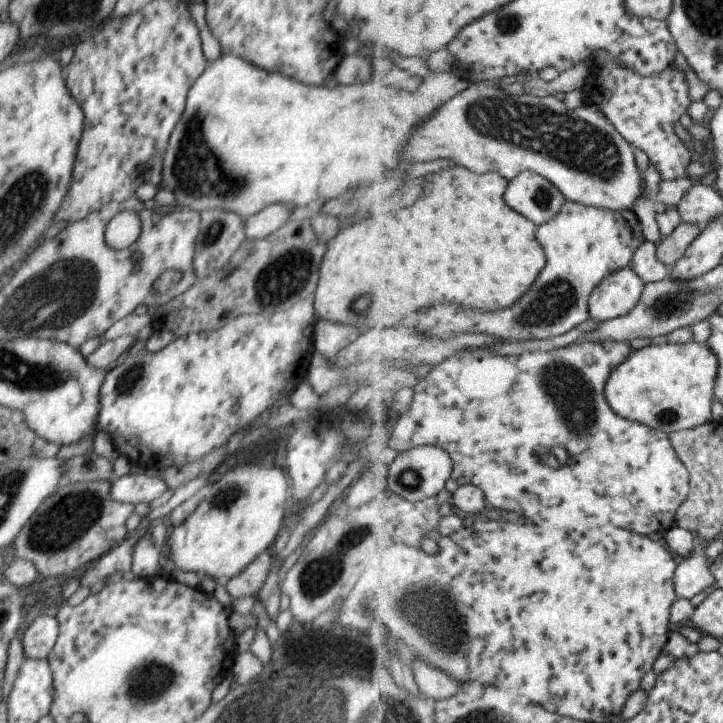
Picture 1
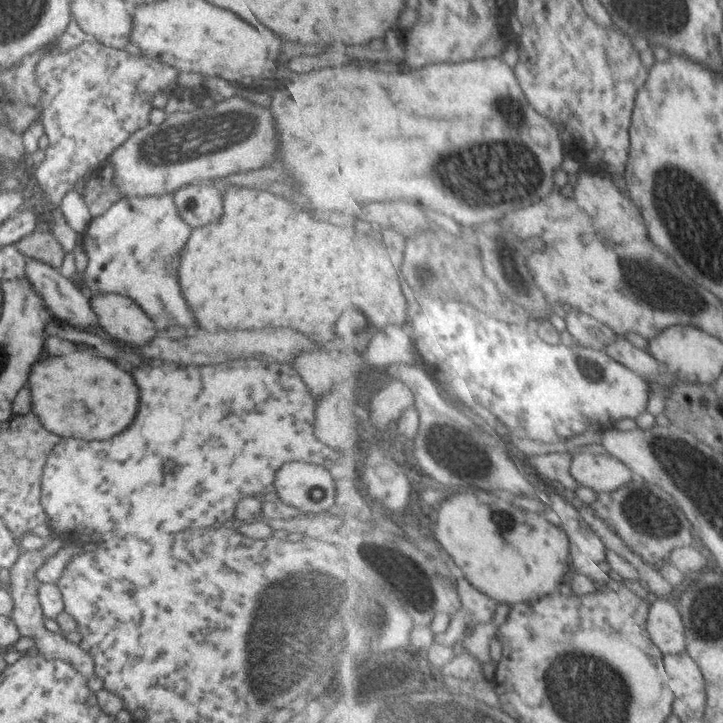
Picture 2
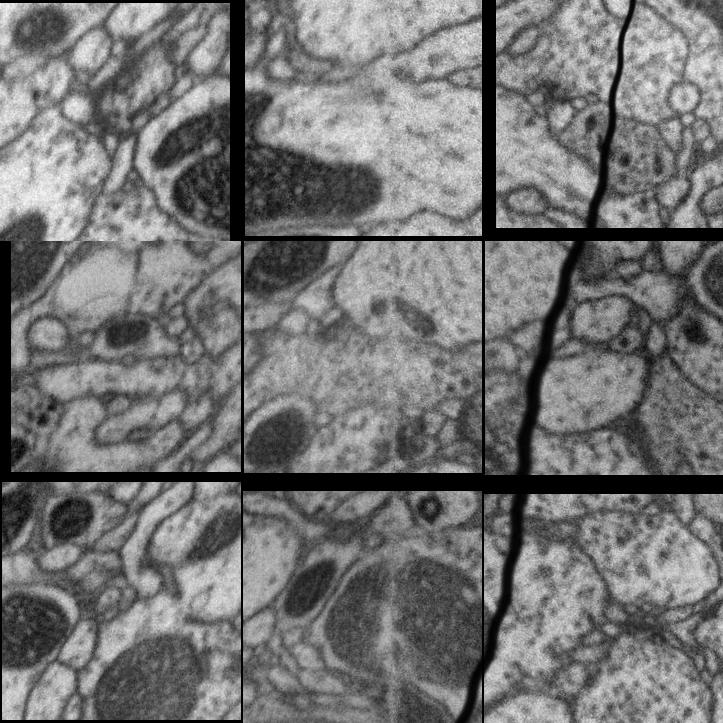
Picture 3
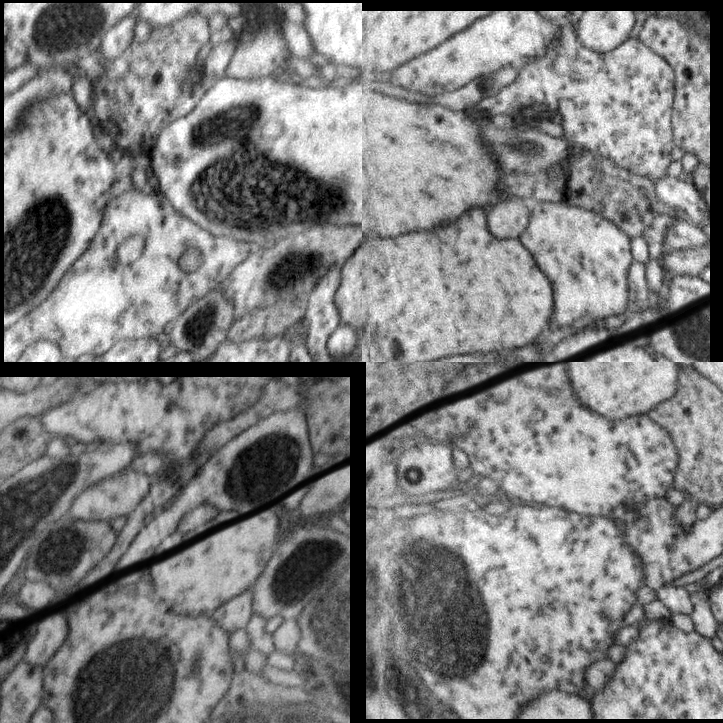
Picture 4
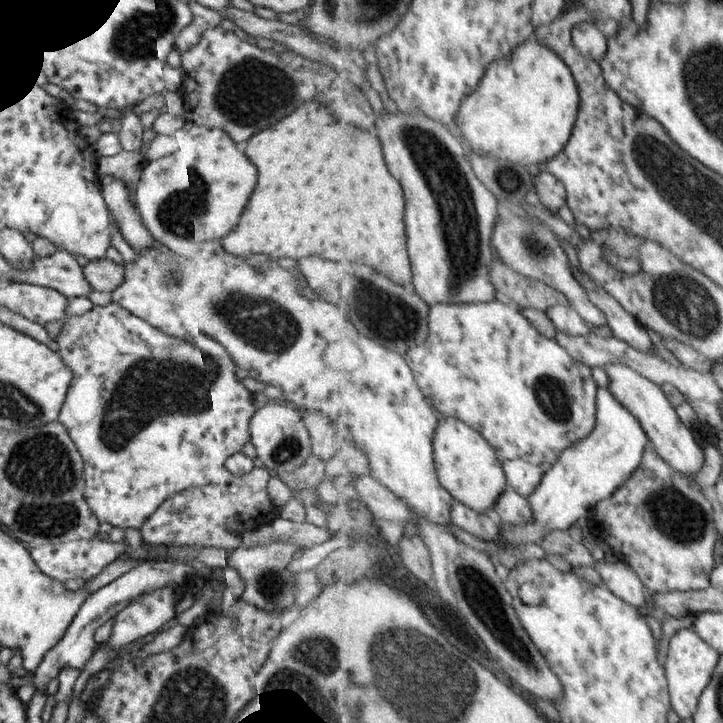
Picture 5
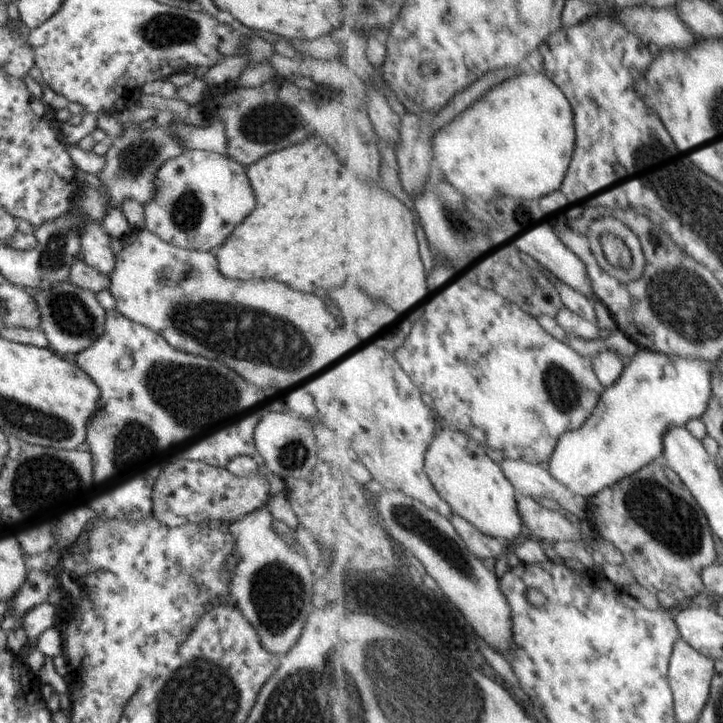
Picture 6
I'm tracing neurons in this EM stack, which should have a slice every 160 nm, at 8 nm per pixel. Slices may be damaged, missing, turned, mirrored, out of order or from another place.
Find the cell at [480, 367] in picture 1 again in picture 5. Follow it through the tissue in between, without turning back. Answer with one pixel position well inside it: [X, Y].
[151, 414]

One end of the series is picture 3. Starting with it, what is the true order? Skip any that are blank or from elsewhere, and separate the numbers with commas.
3, 4, 2, 1, 6, 5

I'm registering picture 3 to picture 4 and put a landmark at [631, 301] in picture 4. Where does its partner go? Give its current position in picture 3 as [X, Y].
[626, 263]

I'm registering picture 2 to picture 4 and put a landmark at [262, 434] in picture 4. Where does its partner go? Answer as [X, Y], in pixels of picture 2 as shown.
[457, 420]

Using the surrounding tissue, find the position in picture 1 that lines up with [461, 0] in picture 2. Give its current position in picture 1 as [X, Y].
[255, 8]

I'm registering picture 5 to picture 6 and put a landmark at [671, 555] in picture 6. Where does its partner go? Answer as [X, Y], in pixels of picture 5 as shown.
[672, 551]

